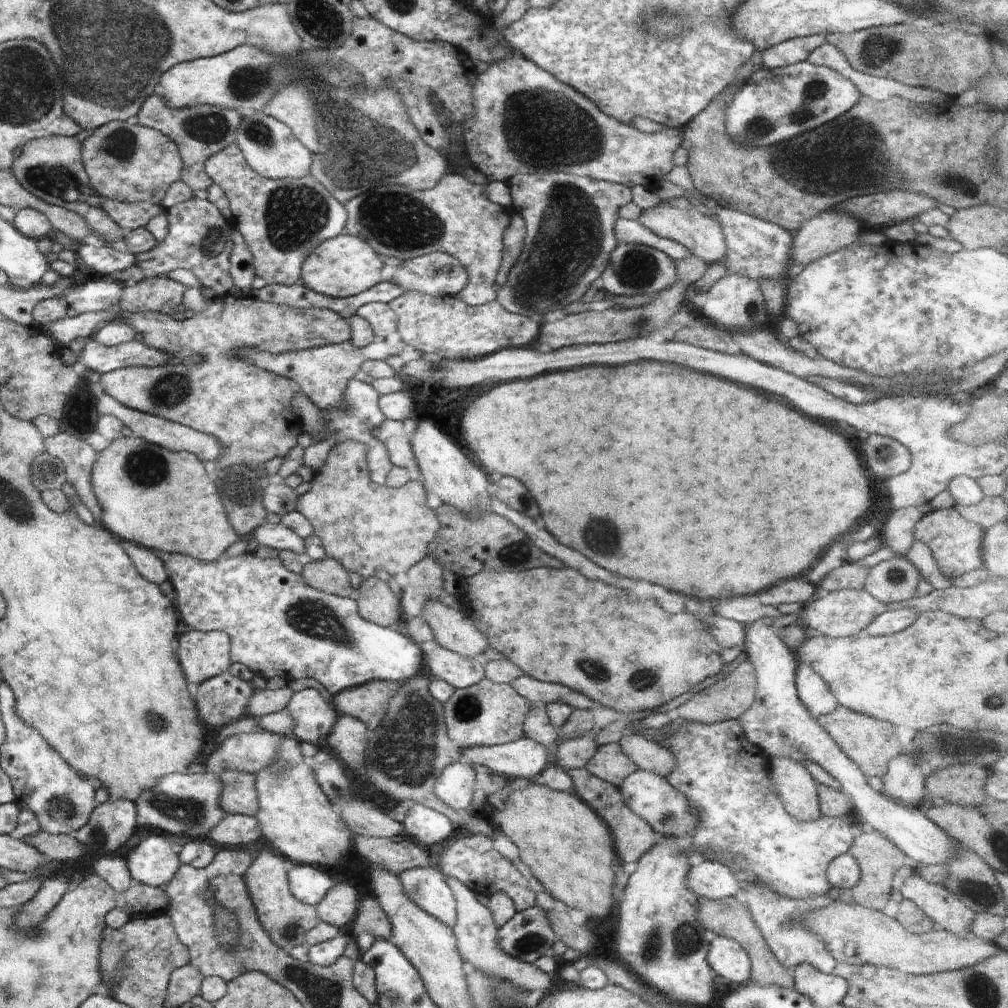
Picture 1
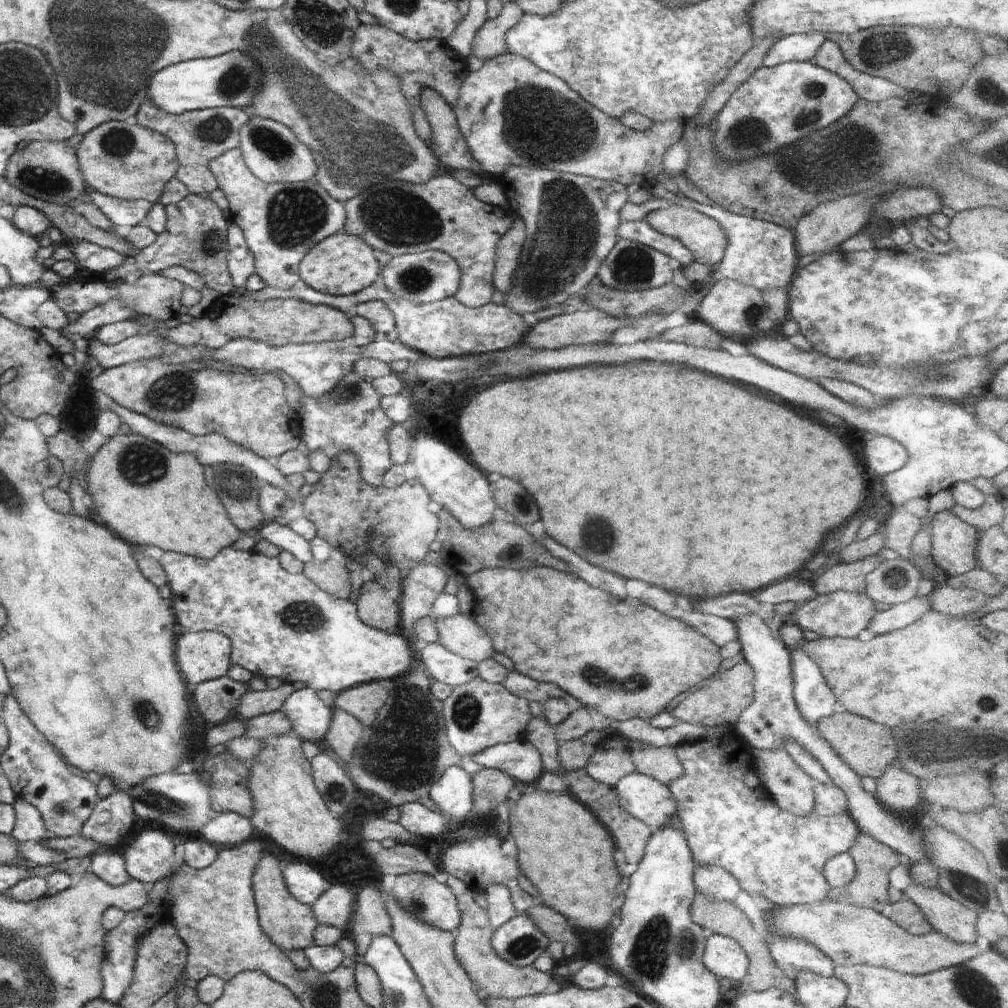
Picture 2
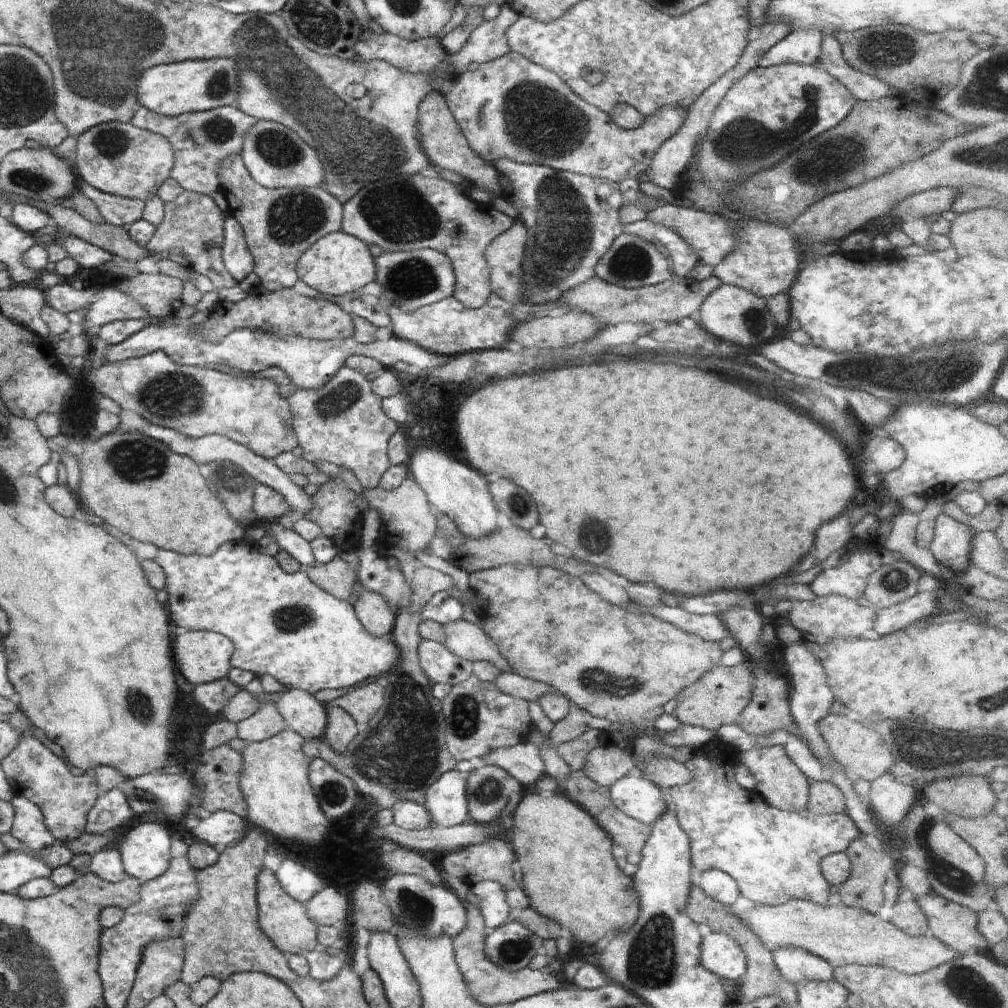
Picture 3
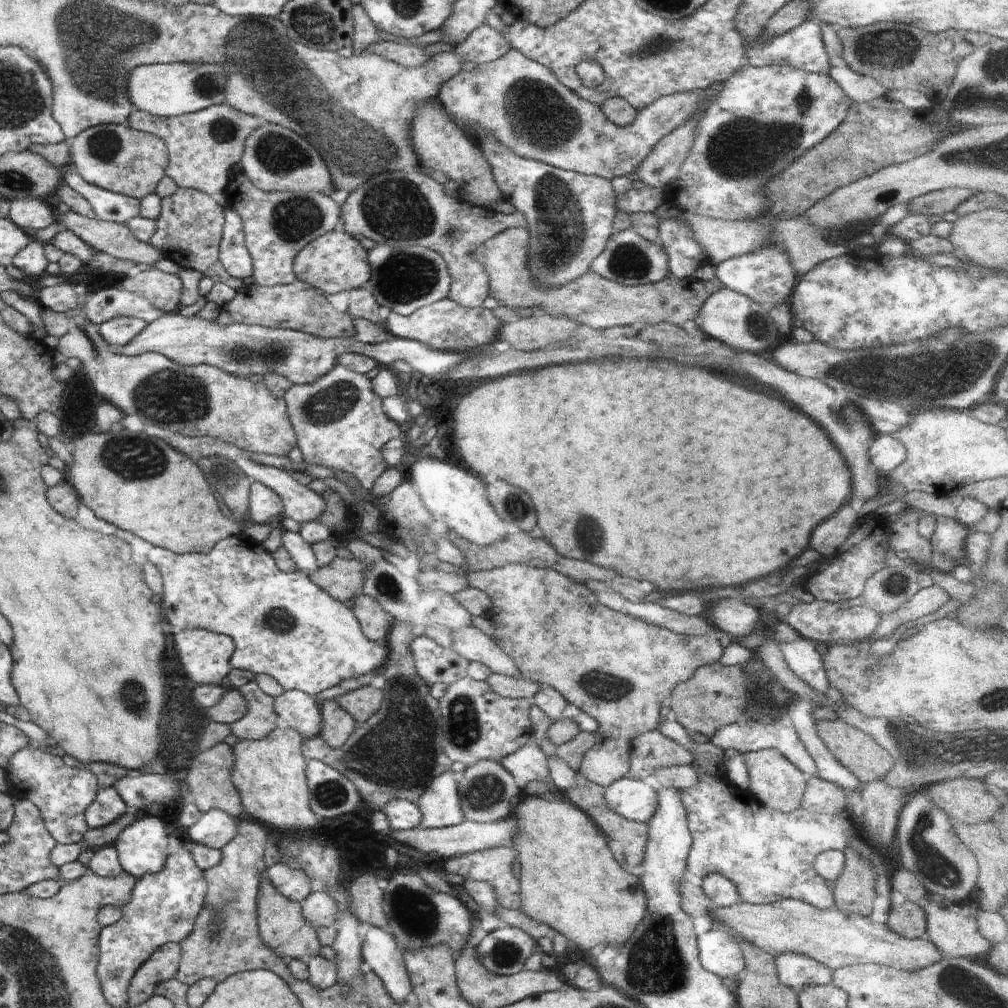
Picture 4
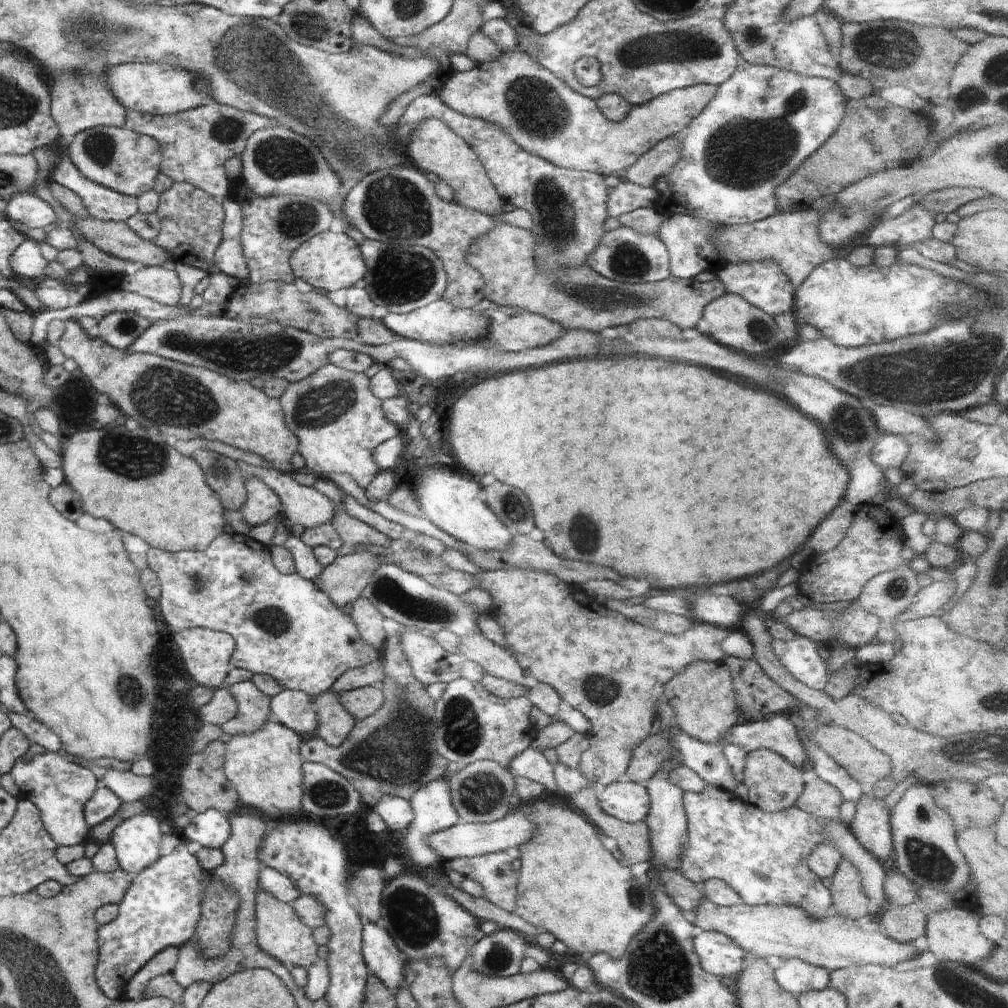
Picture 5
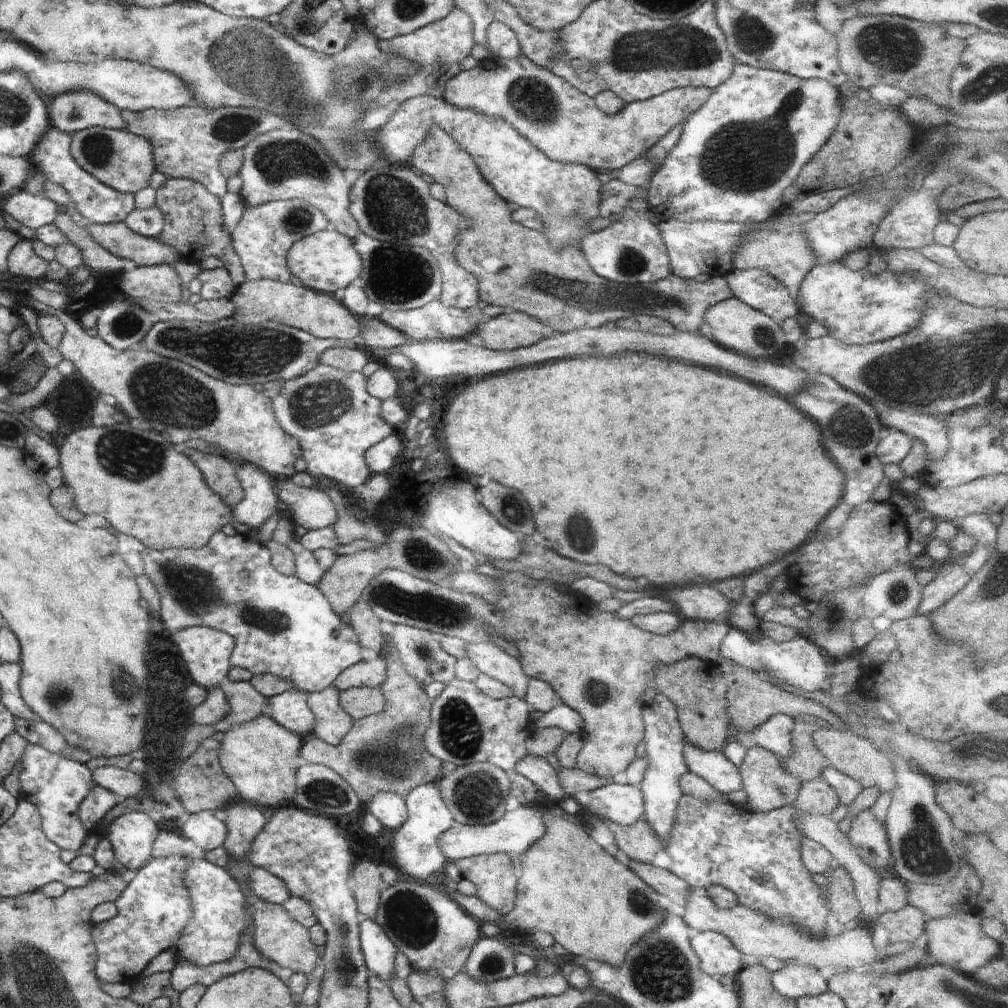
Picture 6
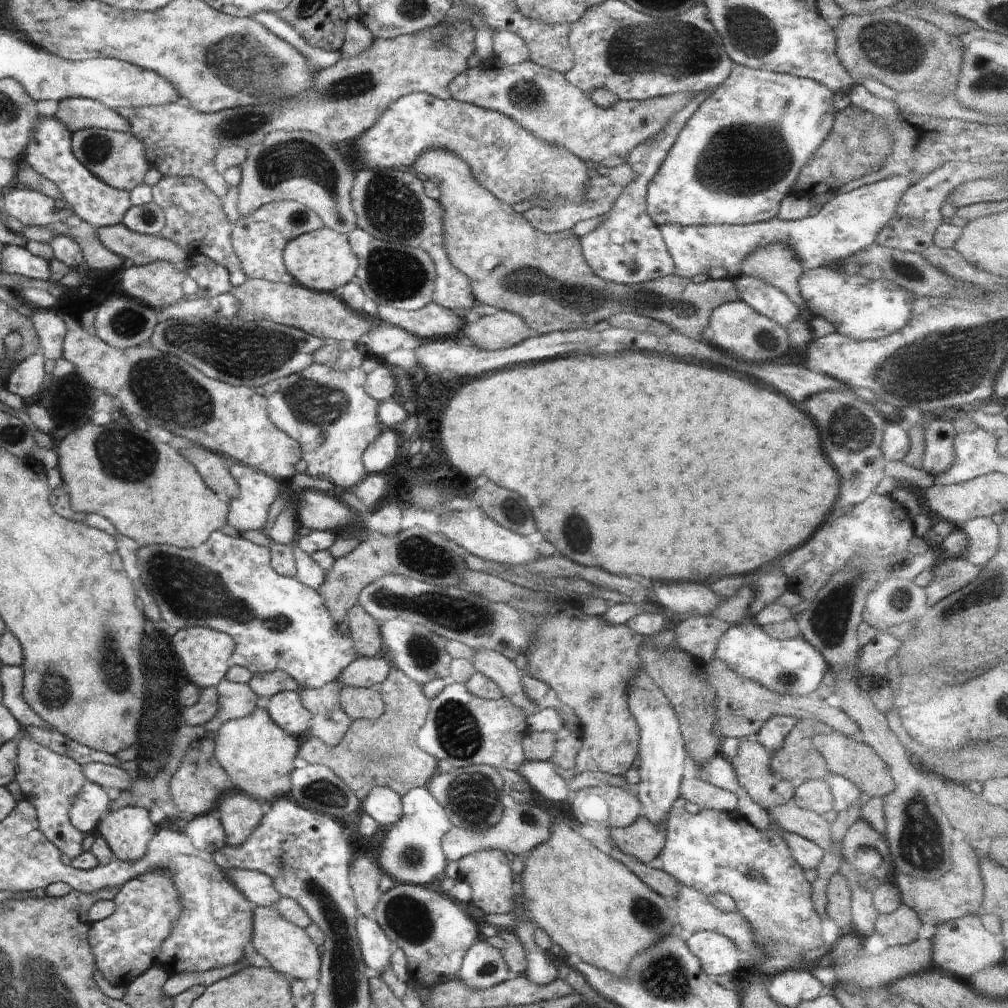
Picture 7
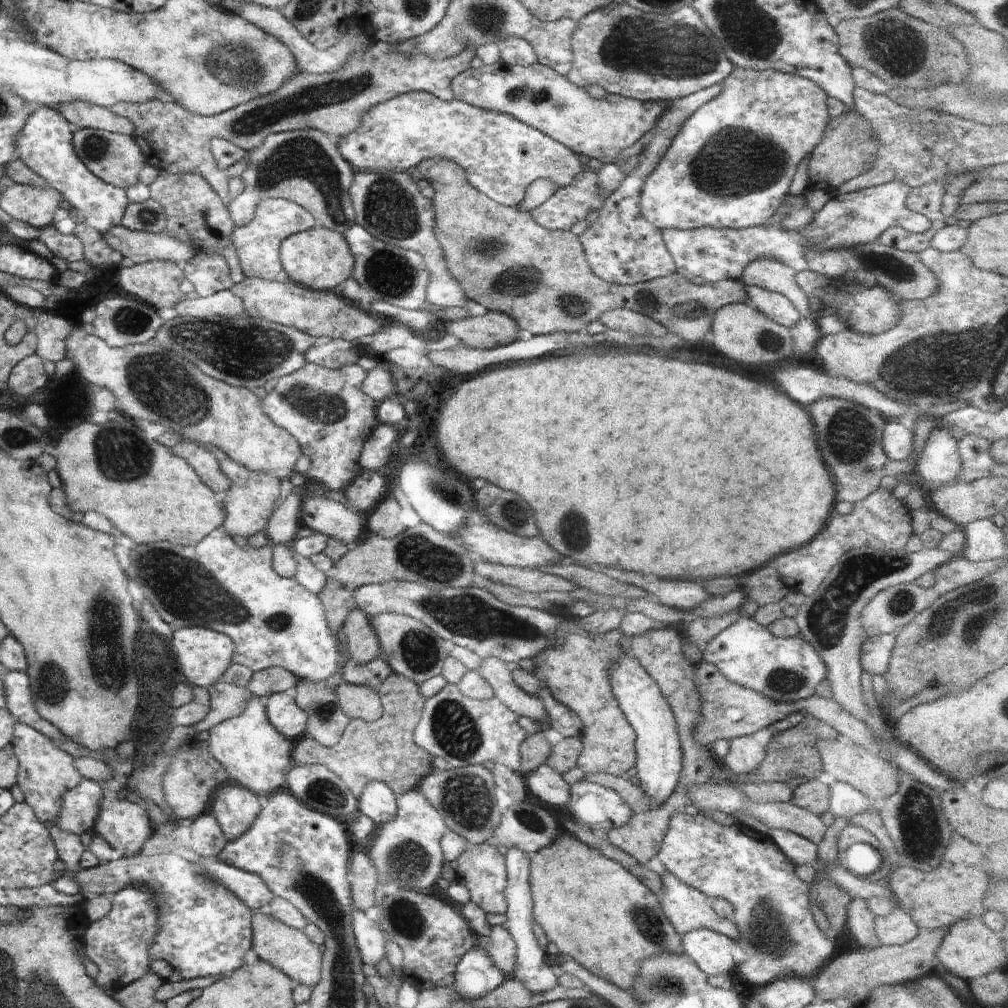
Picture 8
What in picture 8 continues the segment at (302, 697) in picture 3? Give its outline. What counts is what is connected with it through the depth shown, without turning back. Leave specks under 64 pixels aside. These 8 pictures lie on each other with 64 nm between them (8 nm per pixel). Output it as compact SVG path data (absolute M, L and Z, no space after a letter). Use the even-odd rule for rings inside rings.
M280 691L266 700L266 716L282 736L289 740L298 740L305 736L307 727L306 714L296 704L294 692Z

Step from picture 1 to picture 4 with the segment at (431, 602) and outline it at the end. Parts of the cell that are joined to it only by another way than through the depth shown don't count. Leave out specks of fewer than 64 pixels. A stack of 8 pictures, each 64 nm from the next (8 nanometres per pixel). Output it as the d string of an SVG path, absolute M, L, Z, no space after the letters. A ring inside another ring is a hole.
M472 625L453 632L452 649L468 662L475 661L485 665L492 673L522 678L512 658L502 652L496 640Z

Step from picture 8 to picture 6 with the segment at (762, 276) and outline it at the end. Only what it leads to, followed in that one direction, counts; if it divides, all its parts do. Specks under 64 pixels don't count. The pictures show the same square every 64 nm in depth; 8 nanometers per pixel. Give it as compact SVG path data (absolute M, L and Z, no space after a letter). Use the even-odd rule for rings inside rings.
M803 212L799 215L790 216L780 213L764 222L754 224L756 230L742 236L740 246L734 252L735 268L740 270L748 270L748 268L766 270L772 278L782 282L786 286L786 290L790 292L790 296L797 301L802 280L806 278L806 274L812 268L818 265L816 254L810 250L808 240L806 240L806 236L804 236L804 232L800 228L800 224L812 220L814 215L814 212Z

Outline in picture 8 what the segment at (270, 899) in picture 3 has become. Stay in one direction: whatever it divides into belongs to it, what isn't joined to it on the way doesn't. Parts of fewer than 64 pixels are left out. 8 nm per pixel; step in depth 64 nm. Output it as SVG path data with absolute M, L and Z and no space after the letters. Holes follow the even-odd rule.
M257 914L251 918L253 937L251 949L254 950L260 961L266 961L300 985L315 987L321 978L321 958L323 953L319 946L314 944L303 931L278 922L270 915Z

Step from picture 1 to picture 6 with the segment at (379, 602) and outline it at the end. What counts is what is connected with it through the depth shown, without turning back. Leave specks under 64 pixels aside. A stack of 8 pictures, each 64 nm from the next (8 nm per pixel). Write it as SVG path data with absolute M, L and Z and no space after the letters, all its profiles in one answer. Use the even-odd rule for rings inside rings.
M364 600L355 602L352 608L349 608L349 614L349 624L354 628L360 646L378 653L382 645L388 641L388 638L380 631L381 620L370 610Z

